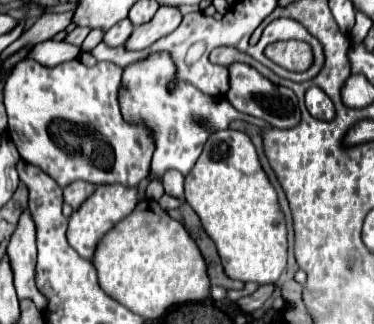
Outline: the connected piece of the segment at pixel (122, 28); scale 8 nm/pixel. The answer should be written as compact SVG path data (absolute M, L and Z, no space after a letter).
M122 19L120 23L116 23L106 35L104 35L104 43L110 47L120 47L128 41L128 37L132 35L134 25L130 23L130 19Z

